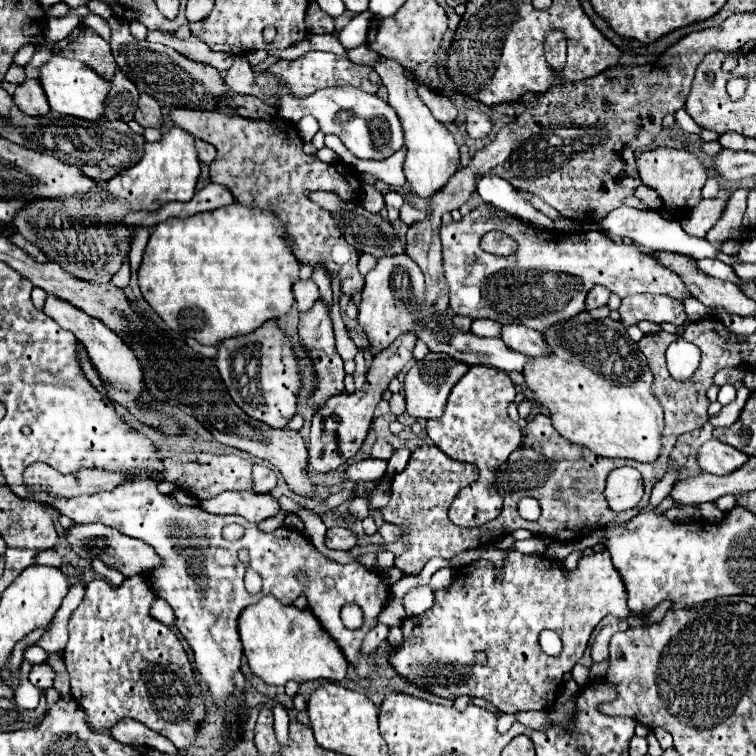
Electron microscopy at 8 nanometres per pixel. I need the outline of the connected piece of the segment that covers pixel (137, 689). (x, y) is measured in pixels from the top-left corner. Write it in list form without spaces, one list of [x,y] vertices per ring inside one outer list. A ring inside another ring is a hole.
[[[143,576],[125,578],[121,586],[111,586],[103,578],[87,584],[87,592],[79,608],[69,618],[69,642],[65,646],[65,668],[71,676],[71,696],[85,710],[87,724],[95,730],[109,730],[119,720],[131,718],[169,738],[179,750],[195,740],[199,722],[205,716],[201,704],[201,686],[193,676],[189,658],[177,634],[151,616],[155,592]]]

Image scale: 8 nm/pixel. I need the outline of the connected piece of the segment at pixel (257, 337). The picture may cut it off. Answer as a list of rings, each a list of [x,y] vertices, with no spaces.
[[[267,320],[263,326],[241,338],[223,340],[219,344],[215,364],[227,392],[251,418],[263,420],[273,428],[283,428],[295,416],[301,388],[299,360],[295,356],[291,338],[285,330],[281,330],[277,320]]]

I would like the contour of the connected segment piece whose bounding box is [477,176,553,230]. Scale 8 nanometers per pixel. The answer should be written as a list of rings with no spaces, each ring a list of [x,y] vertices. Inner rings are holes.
[[[483,176],[483,180],[477,184],[477,194],[483,198],[483,202],[493,204],[495,208],[525,224],[541,230],[553,228],[553,220],[549,216],[539,212],[529,200],[523,198],[517,188],[511,188],[511,184],[507,184],[507,180],[499,180],[499,176]]]

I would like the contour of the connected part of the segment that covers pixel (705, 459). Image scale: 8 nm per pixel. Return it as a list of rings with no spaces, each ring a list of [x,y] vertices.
[[[715,438],[707,440],[699,448],[697,458],[699,458],[701,470],[711,472],[711,474],[731,474],[731,472],[739,470],[749,460],[747,454],[743,454],[737,448],[733,448],[729,444],[723,444]]]

